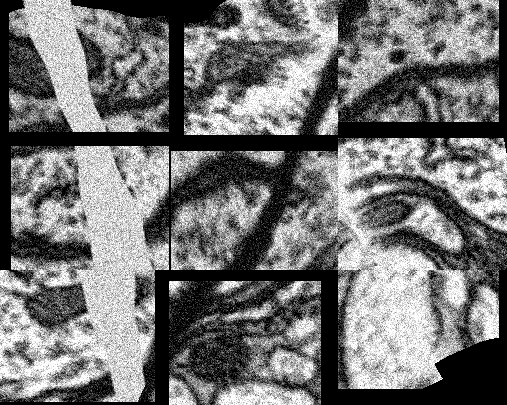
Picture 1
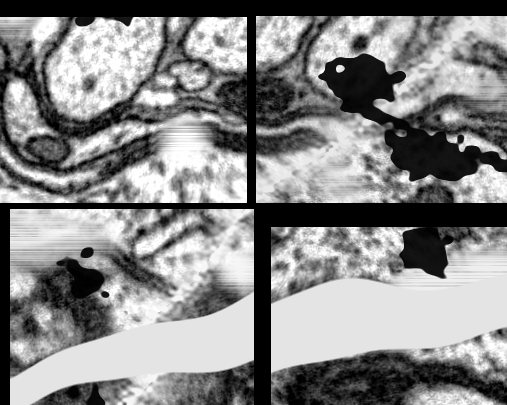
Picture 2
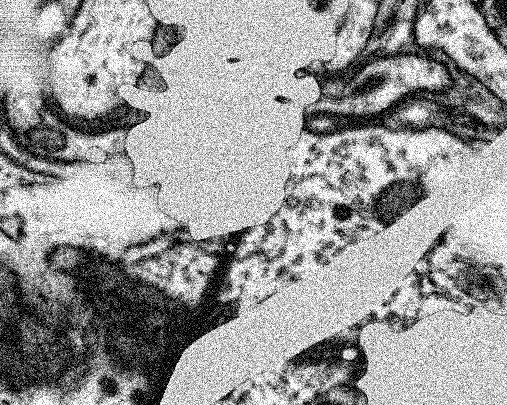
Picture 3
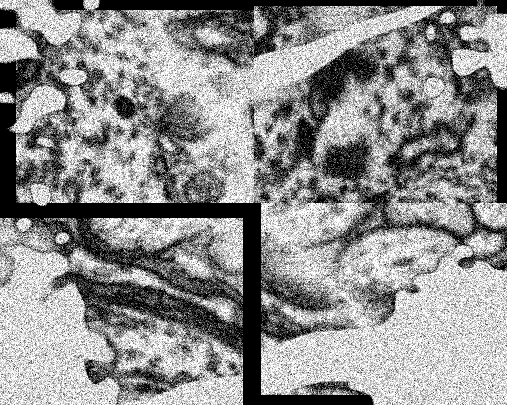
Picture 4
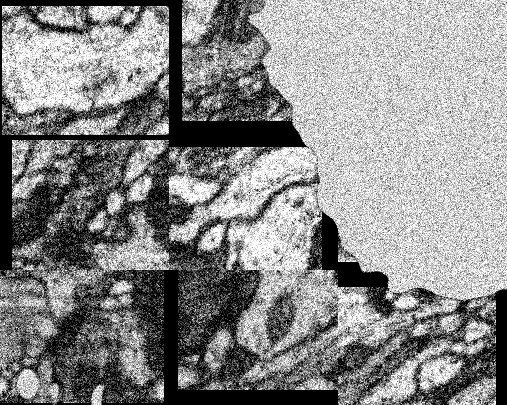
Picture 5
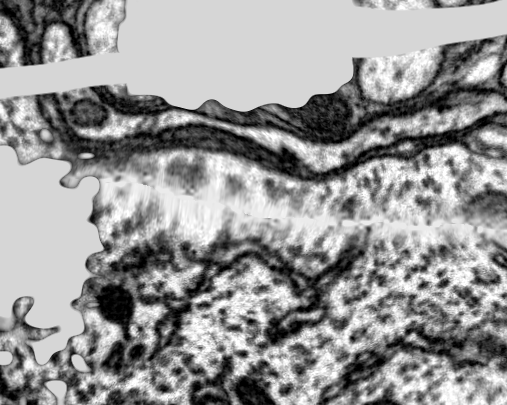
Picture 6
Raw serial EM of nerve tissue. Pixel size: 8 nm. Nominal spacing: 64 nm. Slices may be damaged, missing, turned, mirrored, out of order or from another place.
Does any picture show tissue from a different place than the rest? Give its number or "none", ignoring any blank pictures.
5

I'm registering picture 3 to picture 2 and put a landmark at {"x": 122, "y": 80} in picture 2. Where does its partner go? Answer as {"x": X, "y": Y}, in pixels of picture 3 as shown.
{"x": 121, "y": 70}

